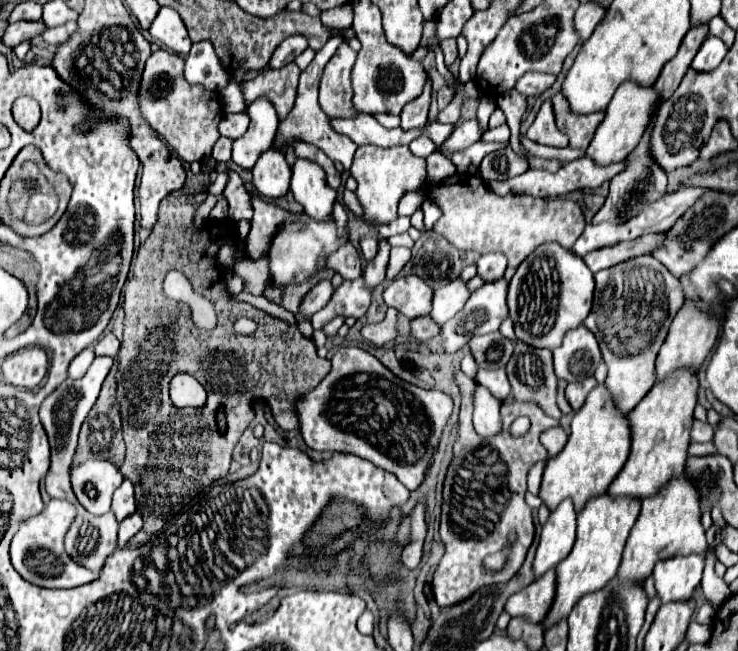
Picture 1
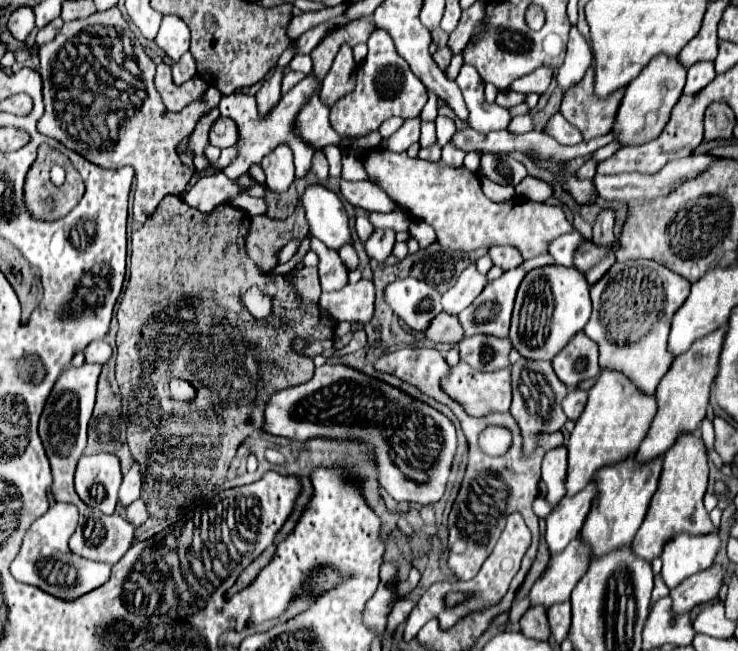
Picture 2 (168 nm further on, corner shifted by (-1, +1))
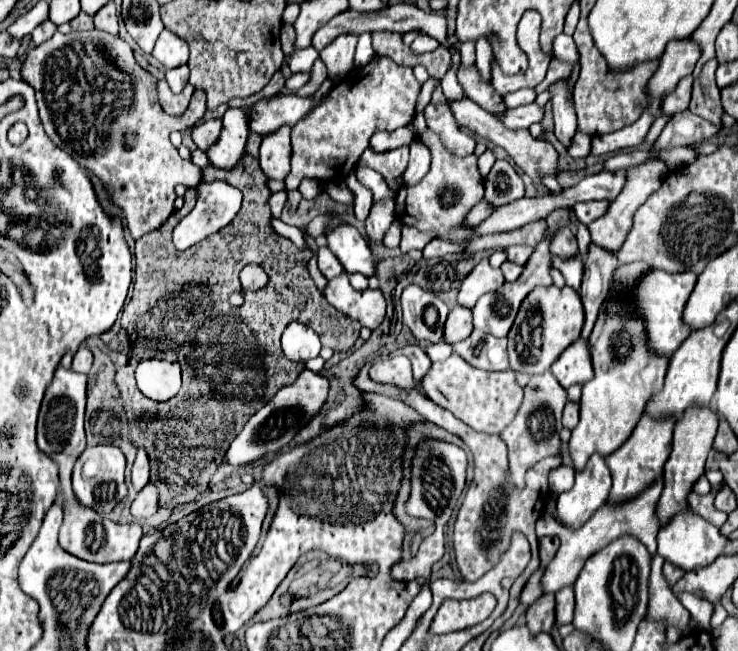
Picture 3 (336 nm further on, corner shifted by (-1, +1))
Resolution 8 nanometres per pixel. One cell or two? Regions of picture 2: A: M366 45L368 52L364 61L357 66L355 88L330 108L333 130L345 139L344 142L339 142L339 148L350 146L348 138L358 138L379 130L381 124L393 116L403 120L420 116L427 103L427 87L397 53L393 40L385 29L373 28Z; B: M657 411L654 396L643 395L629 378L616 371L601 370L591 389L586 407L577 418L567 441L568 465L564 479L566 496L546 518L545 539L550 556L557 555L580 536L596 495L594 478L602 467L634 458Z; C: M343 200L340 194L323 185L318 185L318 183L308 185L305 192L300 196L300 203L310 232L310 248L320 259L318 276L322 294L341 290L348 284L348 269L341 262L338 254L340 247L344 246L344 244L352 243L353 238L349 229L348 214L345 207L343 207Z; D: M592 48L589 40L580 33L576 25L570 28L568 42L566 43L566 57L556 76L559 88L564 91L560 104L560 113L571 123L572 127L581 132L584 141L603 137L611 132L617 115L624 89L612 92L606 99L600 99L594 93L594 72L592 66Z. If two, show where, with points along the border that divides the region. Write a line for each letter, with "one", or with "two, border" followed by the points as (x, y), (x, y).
A: one
B: two, border (593, 482), (590, 482), (574, 494), (566, 496)
C: two, border (310, 234), (312, 233), (326, 246), (337, 250)
D: two, border (590, 67), (579, 81), (564, 92)

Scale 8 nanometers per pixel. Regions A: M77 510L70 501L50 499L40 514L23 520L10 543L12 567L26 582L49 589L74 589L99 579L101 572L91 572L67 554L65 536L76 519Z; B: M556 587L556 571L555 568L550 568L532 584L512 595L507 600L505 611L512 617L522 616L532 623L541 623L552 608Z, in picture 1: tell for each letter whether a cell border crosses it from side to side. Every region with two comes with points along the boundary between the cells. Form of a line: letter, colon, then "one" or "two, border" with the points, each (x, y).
A: one
B: one

